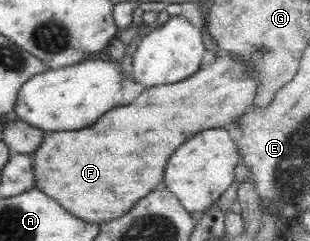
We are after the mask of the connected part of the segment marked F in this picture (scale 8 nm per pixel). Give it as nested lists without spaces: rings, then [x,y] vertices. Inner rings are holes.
[[[216,56],[214,62],[200,67],[187,79],[172,84],[145,87],[133,103],[108,110],[96,120],[92,128],[47,131],[36,152],[31,154],[35,188],[40,188],[40,192],[54,198],[76,218],[89,223],[99,224],[124,216],[139,199],[162,186],[168,158],[182,143],[208,128],[224,128],[236,124],[236,121],[250,110],[258,82],[250,78],[248,68],[238,60],[240,58],[234,56]]]

